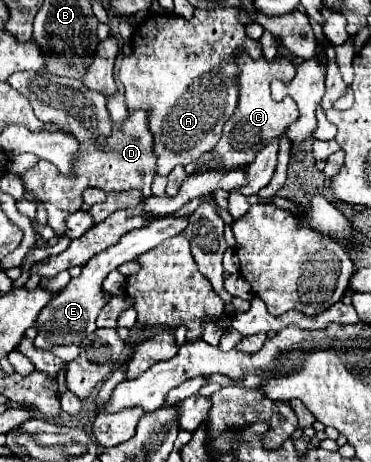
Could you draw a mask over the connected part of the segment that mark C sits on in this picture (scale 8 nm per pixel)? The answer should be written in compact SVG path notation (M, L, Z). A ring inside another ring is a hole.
M239 52L237 54L237 66L239 66L239 76L237 76L237 86L239 86L239 102L235 108L235 114L225 122L223 136L219 144L215 146L215 154L221 156L223 164L227 168L241 166L247 162L255 160L255 154L275 138L275 134L283 134L291 122L299 118L299 110L295 106L295 100L281 100L275 102L269 96L269 84L275 78L293 78L295 76L295 64L289 58L275 58L275 60L265 60L263 56L259 60L253 60L249 54Z

